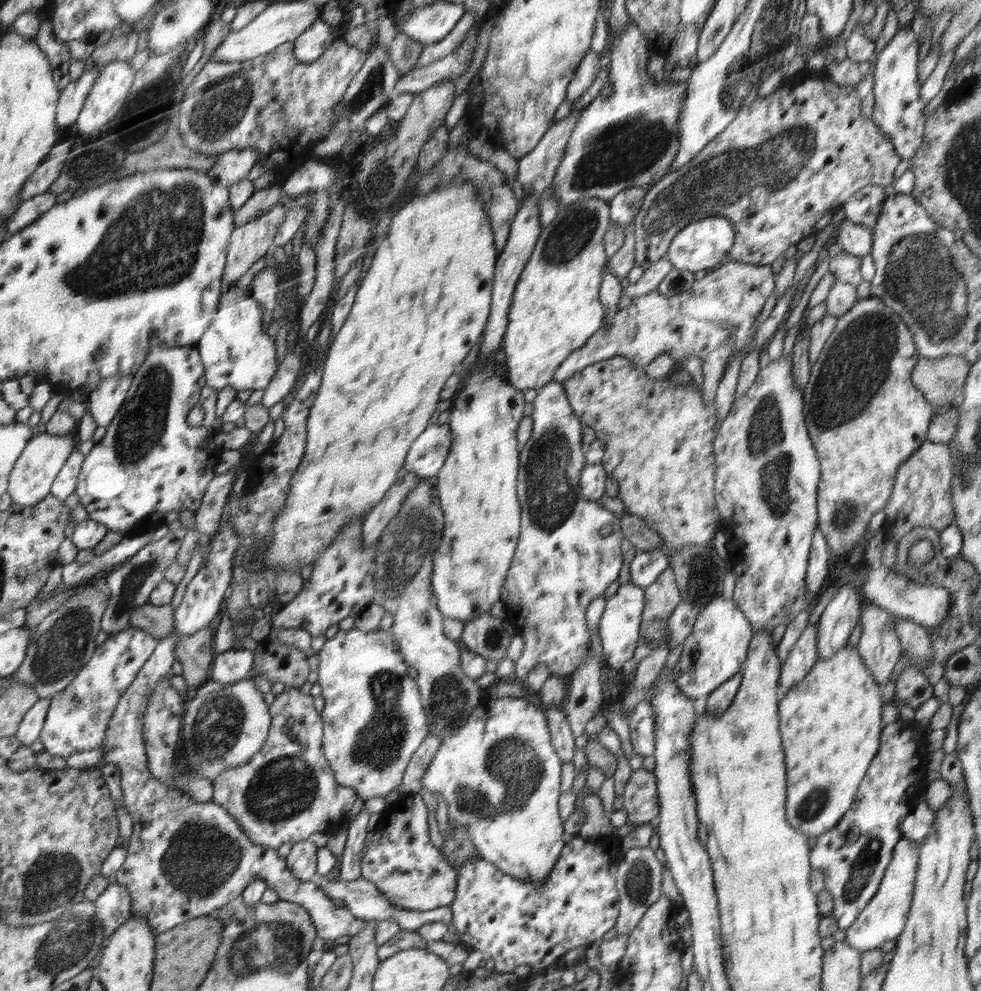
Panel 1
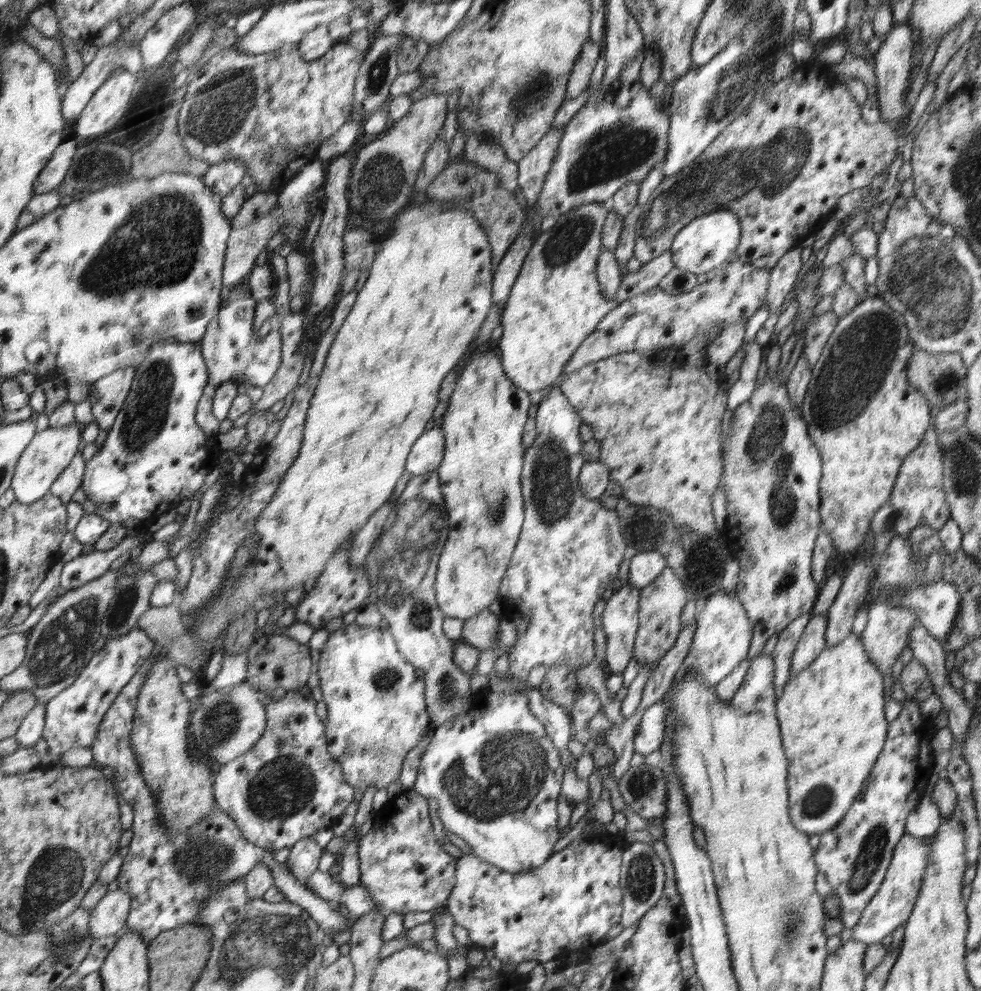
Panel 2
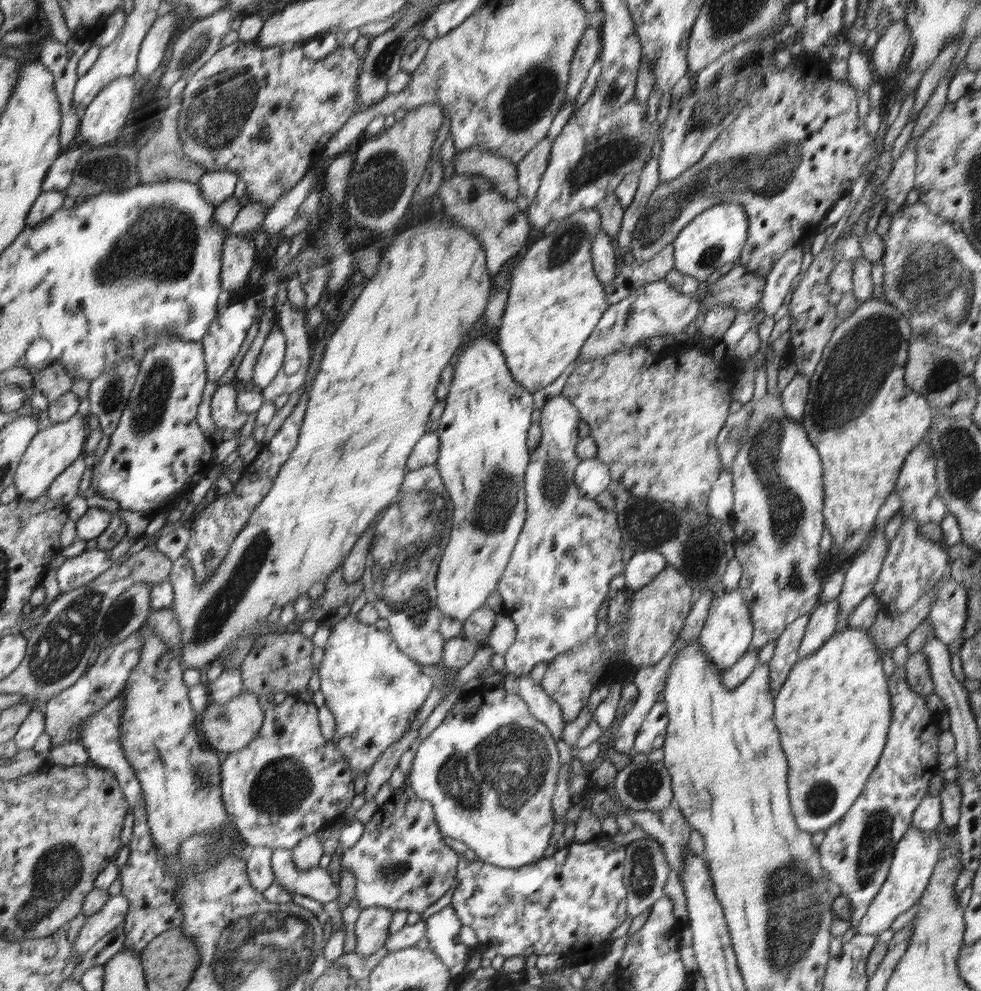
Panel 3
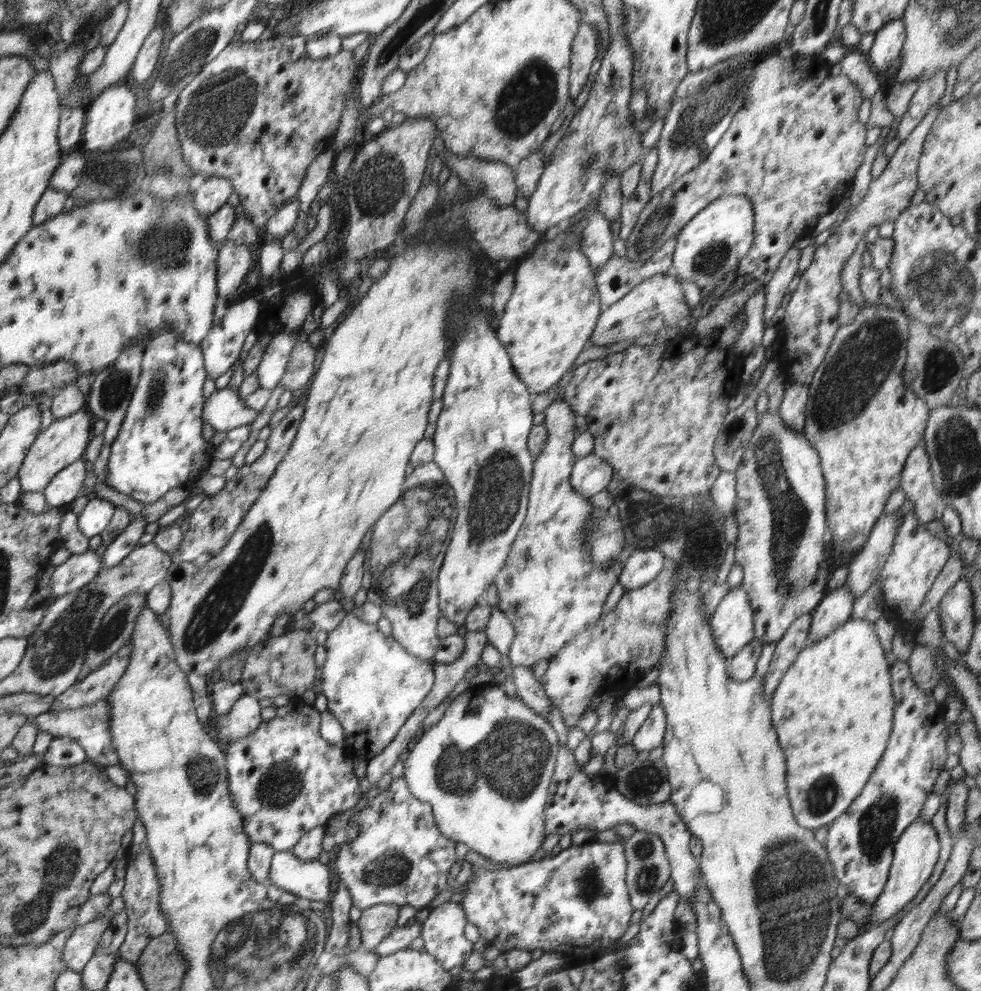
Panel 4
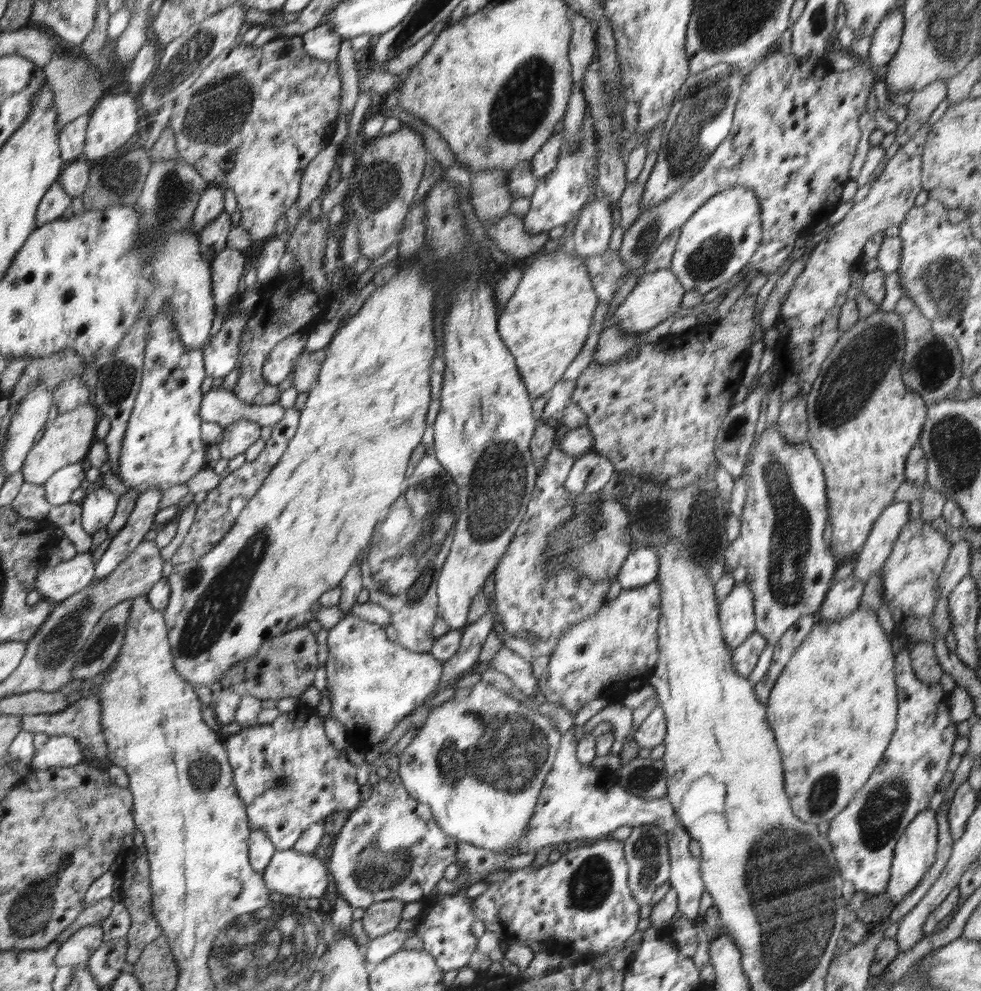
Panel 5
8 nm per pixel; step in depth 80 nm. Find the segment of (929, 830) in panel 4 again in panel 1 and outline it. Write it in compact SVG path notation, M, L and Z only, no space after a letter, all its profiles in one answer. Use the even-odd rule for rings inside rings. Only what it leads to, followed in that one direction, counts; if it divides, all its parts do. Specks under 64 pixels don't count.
M900 839L894 847L891 862L880 881L876 894L872 900L860 911L855 921L845 930L845 943L860 952L881 948L887 940L895 940L904 930L910 905L913 899L916 872L918 872L918 858L922 841Z

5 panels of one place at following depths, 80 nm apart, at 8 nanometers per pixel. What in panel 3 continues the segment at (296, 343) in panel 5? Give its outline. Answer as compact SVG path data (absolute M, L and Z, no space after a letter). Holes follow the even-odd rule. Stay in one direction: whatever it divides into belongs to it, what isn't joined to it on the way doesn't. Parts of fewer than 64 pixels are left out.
M279 333L269 334L260 351L254 367L252 381L256 389L262 390L276 378L284 364L286 339Z

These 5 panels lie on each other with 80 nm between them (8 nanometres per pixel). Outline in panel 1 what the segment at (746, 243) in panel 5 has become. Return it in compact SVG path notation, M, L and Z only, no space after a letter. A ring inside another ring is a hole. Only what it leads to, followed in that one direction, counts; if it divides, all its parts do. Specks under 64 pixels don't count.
M712 216L700 219L685 226L670 243L667 253L672 267L680 271L690 271L696 275L713 271L727 260L728 250L736 240L733 222L725 216Z

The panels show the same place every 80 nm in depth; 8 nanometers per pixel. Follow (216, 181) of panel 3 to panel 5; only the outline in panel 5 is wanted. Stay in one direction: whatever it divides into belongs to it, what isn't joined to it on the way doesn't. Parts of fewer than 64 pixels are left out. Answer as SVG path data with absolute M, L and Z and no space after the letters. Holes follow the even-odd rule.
M216 182L210 183L199 198L191 224L188 225L189 233L198 233L216 218L224 208L224 191L217 187Z

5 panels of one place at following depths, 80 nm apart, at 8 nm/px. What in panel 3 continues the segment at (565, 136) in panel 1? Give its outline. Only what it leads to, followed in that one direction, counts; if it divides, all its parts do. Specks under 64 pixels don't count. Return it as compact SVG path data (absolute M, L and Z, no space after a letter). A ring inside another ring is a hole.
M544 137L516 164L520 195L532 199L536 194L549 161L552 145L553 143Z

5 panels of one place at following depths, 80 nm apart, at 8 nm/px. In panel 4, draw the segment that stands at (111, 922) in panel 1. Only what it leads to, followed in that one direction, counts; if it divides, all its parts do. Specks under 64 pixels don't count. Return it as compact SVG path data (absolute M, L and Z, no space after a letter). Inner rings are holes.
M122 897L114 898L104 914L75 929L63 950L63 960L67 962L68 969L81 972L93 956L100 937L110 924L110 919L123 908L125 908L124 899Z

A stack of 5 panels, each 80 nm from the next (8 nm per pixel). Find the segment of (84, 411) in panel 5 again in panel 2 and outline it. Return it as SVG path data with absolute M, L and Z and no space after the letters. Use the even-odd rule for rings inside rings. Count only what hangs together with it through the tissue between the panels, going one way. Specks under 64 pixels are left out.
M74 421L62 428L50 428L37 432L27 446L18 464L15 466L14 478L11 488L15 494L15 500L24 504L32 504L46 496L52 483L60 476L60 473L72 462L78 452L80 444L80 432L82 424Z

